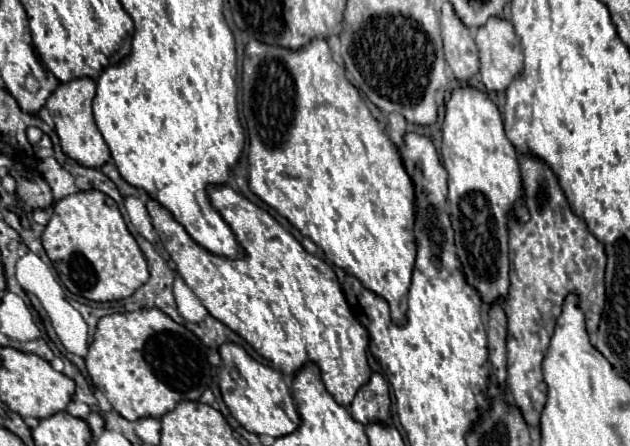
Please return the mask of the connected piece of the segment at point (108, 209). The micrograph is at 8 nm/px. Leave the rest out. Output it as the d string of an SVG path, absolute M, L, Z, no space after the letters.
M97 189L59 199L53 205L53 215L41 235L41 243L63 285L89 301L125 299L149 279L145 255L129 233L117 203Z

